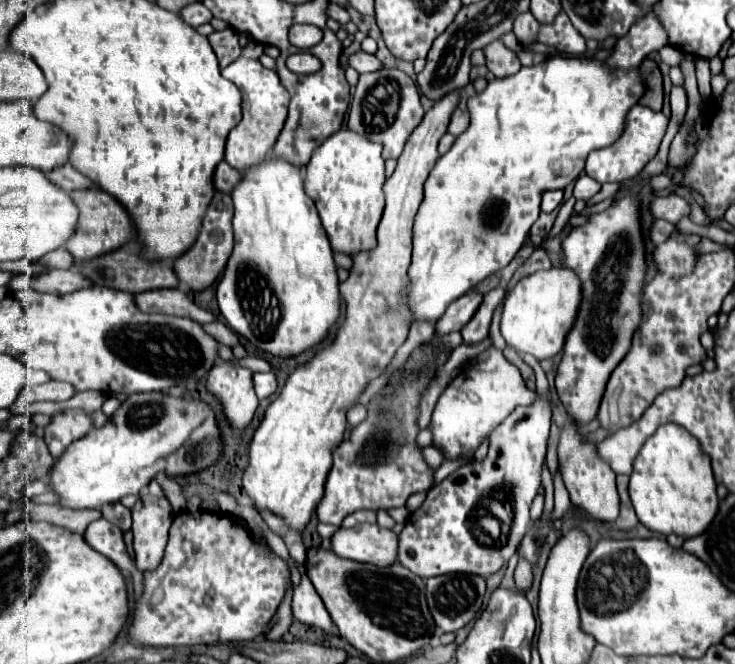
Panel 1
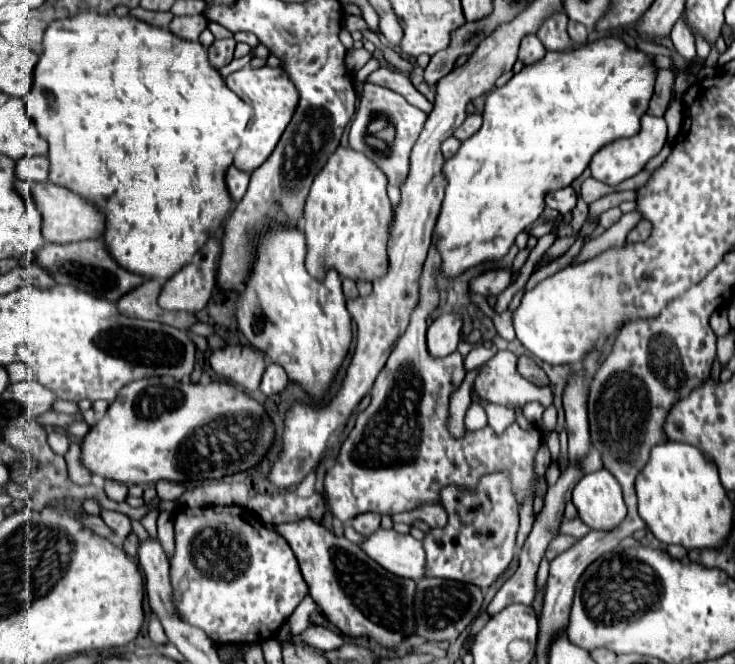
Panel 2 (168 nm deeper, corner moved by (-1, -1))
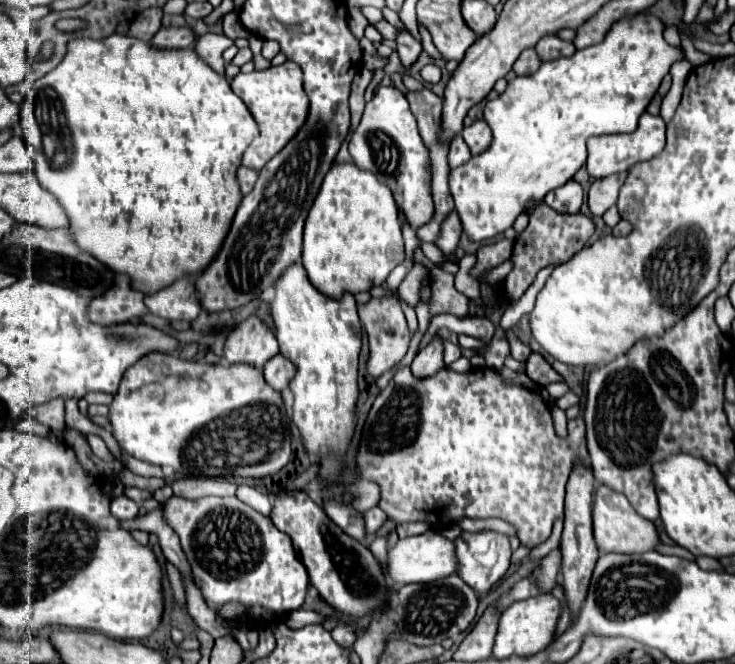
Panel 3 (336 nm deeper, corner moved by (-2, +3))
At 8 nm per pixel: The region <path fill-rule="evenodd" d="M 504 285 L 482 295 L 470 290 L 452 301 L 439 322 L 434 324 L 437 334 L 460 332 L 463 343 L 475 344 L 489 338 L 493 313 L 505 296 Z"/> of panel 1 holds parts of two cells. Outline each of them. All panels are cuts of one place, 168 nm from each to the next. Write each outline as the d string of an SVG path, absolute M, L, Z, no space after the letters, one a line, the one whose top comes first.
M501 284L483 295L482 303L478 306L476 313L460 331L463 343L469 343L469 345L481 343L490 337L493 313L498 308L499 303L502 302L505 290L504 285Z
M473 289L452 301L439 322L434 324L437 334L460 332L476 313L478 306L482 303L482 298L483 295Z

